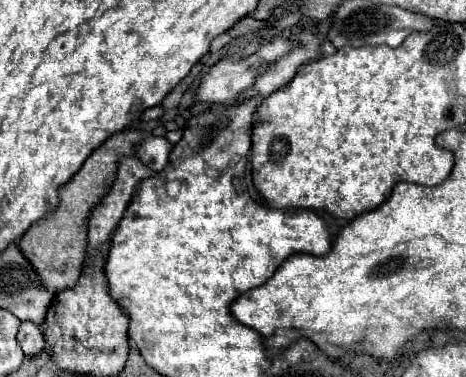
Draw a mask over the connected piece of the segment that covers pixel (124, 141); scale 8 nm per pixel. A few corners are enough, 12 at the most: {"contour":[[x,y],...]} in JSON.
{"contour":[[145,134],[103,142],[59,188],[59,204],[19,248],[43,286],[75,286],[91,210],[111,190],[117,158]]}

